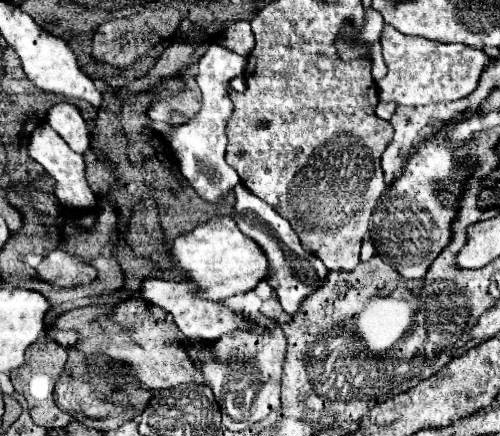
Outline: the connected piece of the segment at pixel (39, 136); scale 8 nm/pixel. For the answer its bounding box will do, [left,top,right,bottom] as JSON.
[28,122,96,208]

